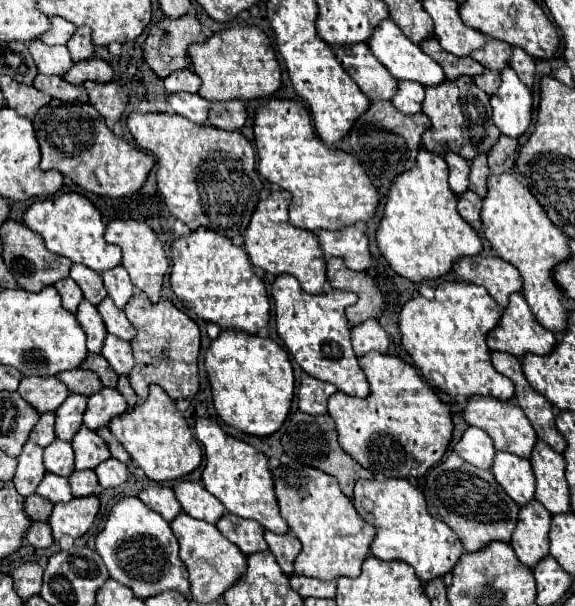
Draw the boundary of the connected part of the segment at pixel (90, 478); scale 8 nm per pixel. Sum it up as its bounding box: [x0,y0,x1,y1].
[67,470,99,496]

